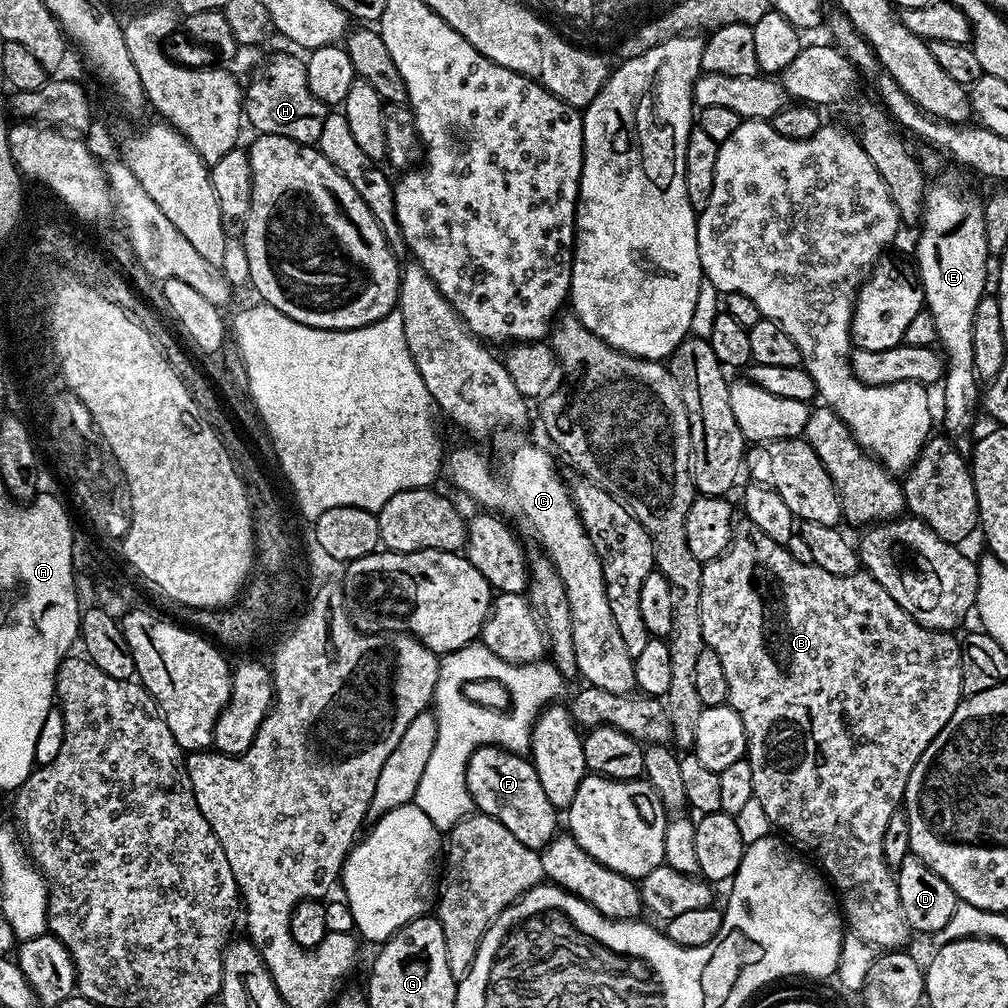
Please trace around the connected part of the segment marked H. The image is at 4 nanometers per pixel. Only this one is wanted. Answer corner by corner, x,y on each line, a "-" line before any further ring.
280,52
268,60
261,76
253,78
243,89
244,116
260,134
278,134
282,138
290,138
299,144
315,146
318,134
322,134
322,122
326,122
329,105
318,102
314,94
310,94
306,82
306,66
301,57
291,56
288,52

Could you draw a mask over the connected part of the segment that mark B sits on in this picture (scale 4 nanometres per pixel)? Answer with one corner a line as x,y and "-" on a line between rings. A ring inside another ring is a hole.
746,518
733,527
728,551
704,564
700,617
704,643
714,650
714,654
718,654
726,674
728,704
740,715
746,730
746,759
754,774
754,799
760,803
762,810
766,810
769,825
773,829
781,828
776,830
789,841
797,840
806,851
813,852
820,859
819,867
838,897
847,931
876,950
896,950
907,945
904,943
910,937
910,929
900,909
893,869
884,860
882,838
886,838
886,825
890,823
890,818
901,807
910,770
914,770
918,758
922,758
922,750
930,746
938,730
950,722
962,699
960,640
952,637
953,633
948,630
923,628
914,617
906,614
906,610
902,610
902,606
898,606
898,602
894,602
894,598
890,598
888,591
873,578
871,572
857,570
849,576
839,576
822,570
814,563
798,562
785,545
774,542
774,538
766,538
766,534
762,534
762,530

